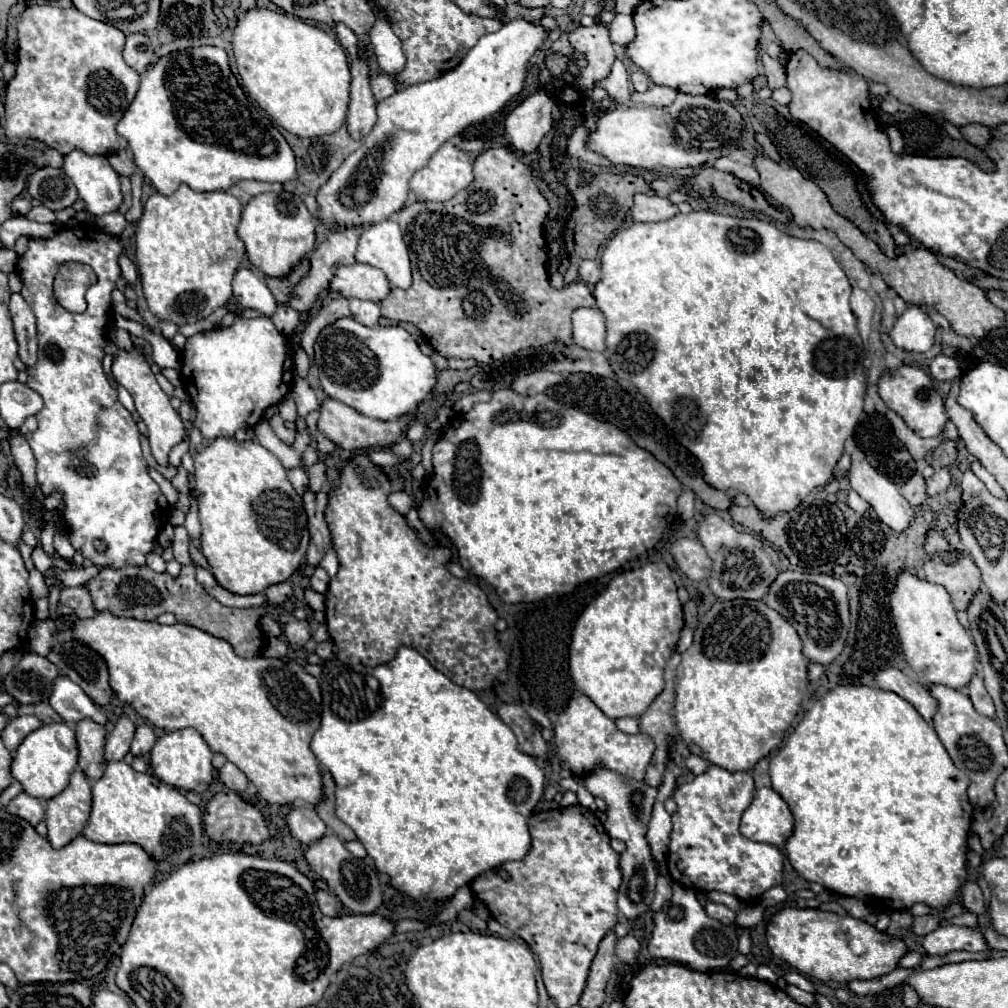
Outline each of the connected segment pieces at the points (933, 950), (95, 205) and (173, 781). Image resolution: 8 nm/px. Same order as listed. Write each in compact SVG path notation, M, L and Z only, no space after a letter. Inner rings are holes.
M954 924L940 926L932 934L926 934L922 946L930 956L944 956L952 950L968 950L968 952L990 950L984 934L978 928L954 926Z
M74 150L64 156L62 170L72 178L80 200L84 200L90 214L102 216L120 208L120 180L108 158L88 156L80 150Z
M184 728L184 730L176 730L176 732L160 736L150 752L150 764L152 764L154 774L162 782L168 782L170 786L176 786L182 790L200 792L200 794L208 788L208 784L214 778L212 750L194 728Z

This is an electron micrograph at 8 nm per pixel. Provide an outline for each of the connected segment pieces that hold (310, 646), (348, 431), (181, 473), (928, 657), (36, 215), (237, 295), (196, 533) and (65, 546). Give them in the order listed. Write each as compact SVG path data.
M320 624L318 626L315 634L312 636L310 641L306 644L305 651L306 652L313 652L319 643L326 641L329 638L330 637L329 637L329 633L328 633L326 625Z
M326 398L322 404L320 404L320 418L316 422L316 428L320 434L324 434L326 438L330 438L334 444L346 448L346 450L358 450L358 448L384 448L388 444L394 444L402 430L406 430L410 422L410 416L404 416L396 422L384 422L384 420L374 420L374 418L368 418L368 416L362 416L358 414L356 410L352 410L350 406L338 402L338 400L332 400L332 398Z
M182 466L178 468L178 474L172 478L172 486L174 486L180 494L188 494L188 490L190 490L190 488L188 488L188 472L186 472Z
M902 572L896 588L890 594L890 608L896 622L896 630L902 642L906 662L918 674L922 684L942 684L954 690L962 690L976 674L978 650L974 646L970 630L962 628L956 618L956 608L944 586L928 584L914 574Z
M36 206L36 208L32 208L26 218L28 218L28 220L34 220L34 222L50 222L50 224L54 224L54 222L58 220L56 214L54 214L52 210L48 210L46 206Z
M238 268L232 280L234 300L242 308L254 308L264 316L272 316L276 310L276 300L268 290L266 282L252 268Z
M192 498L192 508L190 508L190 512L186 514L186 530L188 530L188 536L192 538L192 540L198 540L200 538L200 526L198 526L200 522L198 522L198 514L196 514L196 498Z
M58 532L56 536L54 536L54 550L56 550L56 554L60 556L60 558L64 558L64 560L72 560L72 556L74 556L74 550L72 550L72 544L68 542L68 536L66 534L62 534L62 532Z

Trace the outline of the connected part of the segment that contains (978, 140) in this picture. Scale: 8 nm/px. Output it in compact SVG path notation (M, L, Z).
M968 124L968 126L964 126L964 128L962 128L962 134L964 134L964 138L966 138L970 144L974 144L974 146L978 146L978 148L986 148L988 142L992 140L990 130L988 130L986 126L980 126L980 124Z

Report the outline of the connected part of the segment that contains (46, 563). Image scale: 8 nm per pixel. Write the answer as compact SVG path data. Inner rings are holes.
M34 548L34 554L32 554L32 560L34 560L34 564L36 564L36 570L48 570L52 564L54 564L54 560L42 550L42 548Z

